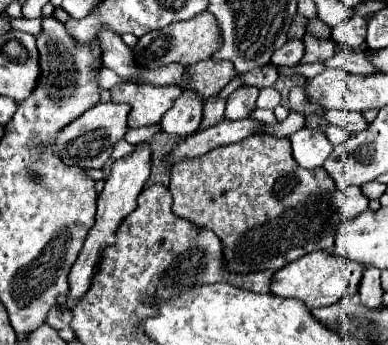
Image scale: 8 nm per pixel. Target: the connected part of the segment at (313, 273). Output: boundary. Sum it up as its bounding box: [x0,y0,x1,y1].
[272,251,362,307]

